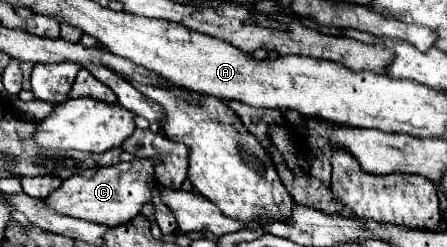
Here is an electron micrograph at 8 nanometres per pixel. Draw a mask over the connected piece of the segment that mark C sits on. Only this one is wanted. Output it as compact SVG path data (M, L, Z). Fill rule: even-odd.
M137 159L133 163L117 163L111 167L89 169L89 177L75 175L65 179L61 187L45 199L45 205L57 211L59 215L85 219L105 227L119 227L141 213L143 205L151 199L153 187L155 181L151 159Z

